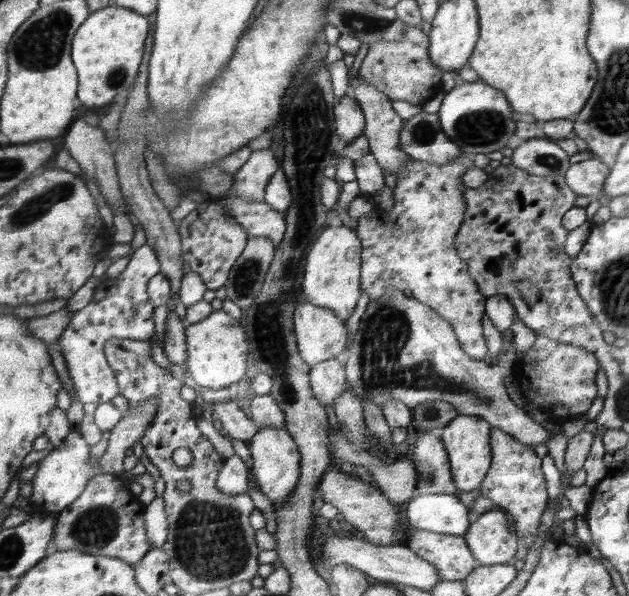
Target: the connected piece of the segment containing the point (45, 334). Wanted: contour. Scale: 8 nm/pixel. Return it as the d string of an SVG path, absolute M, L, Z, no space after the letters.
M64 307L48 316L28 319L28 331L31 331L36 339L46 344L54 344L64 334L64 329L67 328L72 318L74 318L74 313Z

